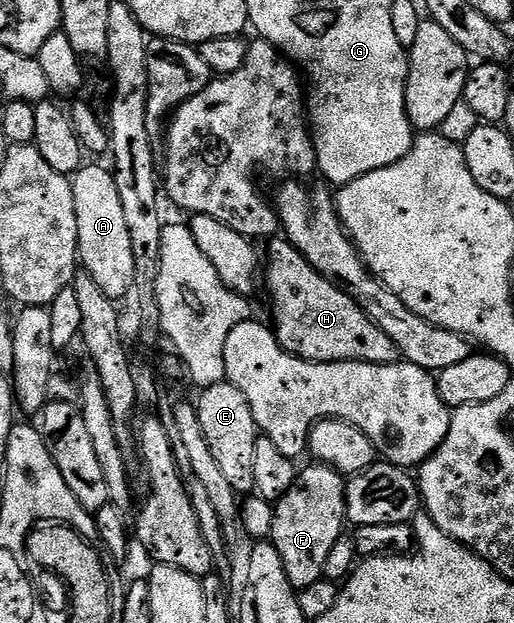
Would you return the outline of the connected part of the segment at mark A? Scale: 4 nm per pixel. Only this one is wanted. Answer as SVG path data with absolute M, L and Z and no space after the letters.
M85 164L71 178L74 211L78 215L79 260L82 269L93 277L108 297L120 299L133 292L136 284L134 251L130 251L130 231L126 231L126 215L118 200L118 187L111 168Z

